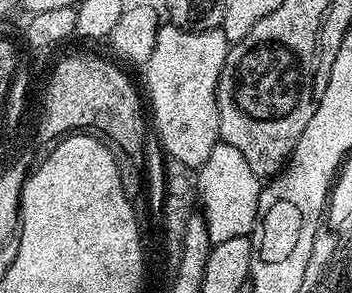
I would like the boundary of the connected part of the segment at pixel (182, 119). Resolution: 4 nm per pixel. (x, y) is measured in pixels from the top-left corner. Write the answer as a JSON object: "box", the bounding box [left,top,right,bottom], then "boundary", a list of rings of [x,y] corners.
{"box":[145,23,229,167],"boundary":[[[167,23],[160,28],[157,43],[153,47],[153,55],[149,55],[145,72],[147,72],[147,93],[151,96],[149,113],[155,116],[155,129],[159,132],[159,141],[163,144],[164,154],[173,159],[181,159],[181,163],[201,167],[205,159],[209,159],[209,151],[218,145],[219,116],[217,115],[217,83],[221,75],[221,67],[225,67],[225,59],[229,42],[222,28],[189,32],[178,29],[176,25]]]}

